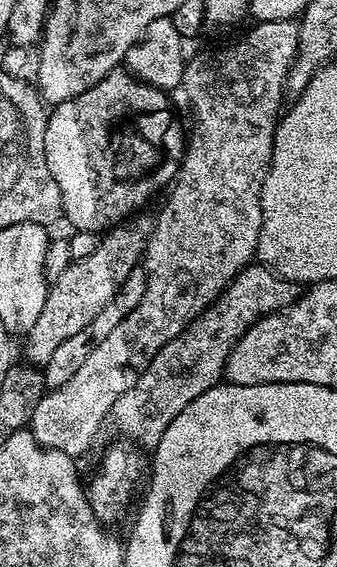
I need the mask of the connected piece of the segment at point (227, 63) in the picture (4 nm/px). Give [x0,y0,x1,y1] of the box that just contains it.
[30,20,300,459]

